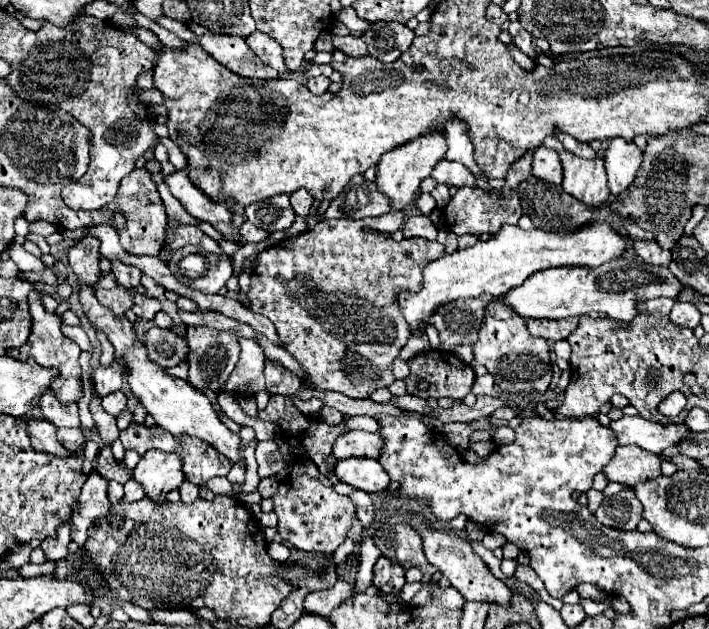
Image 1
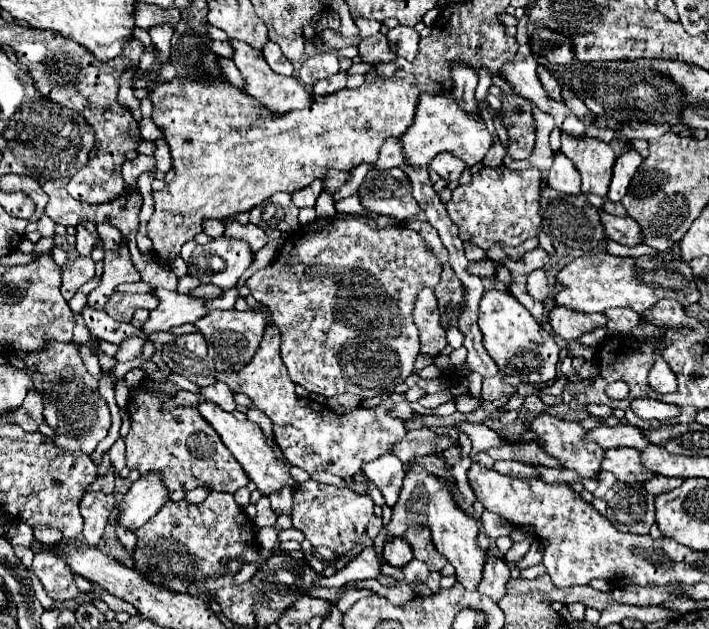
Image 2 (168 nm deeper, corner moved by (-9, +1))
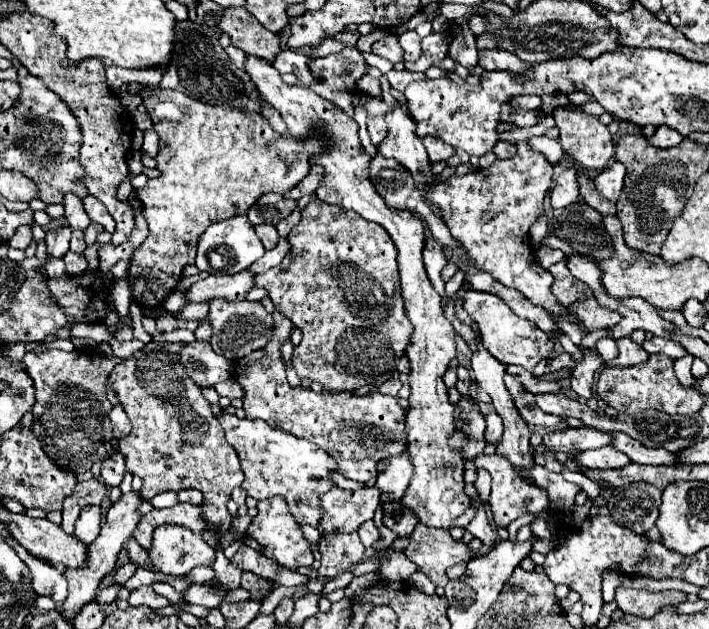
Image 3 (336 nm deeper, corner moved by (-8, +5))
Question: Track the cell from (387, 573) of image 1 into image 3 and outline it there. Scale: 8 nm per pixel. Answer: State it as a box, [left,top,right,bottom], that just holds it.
[384,501,418,537]

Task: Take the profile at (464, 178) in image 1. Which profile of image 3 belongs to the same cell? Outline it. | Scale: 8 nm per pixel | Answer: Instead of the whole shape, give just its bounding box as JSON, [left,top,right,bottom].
[424,137,456,163]

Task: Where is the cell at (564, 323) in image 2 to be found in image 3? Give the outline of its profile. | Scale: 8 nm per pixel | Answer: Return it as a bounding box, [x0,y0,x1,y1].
[568,297,620,333]

